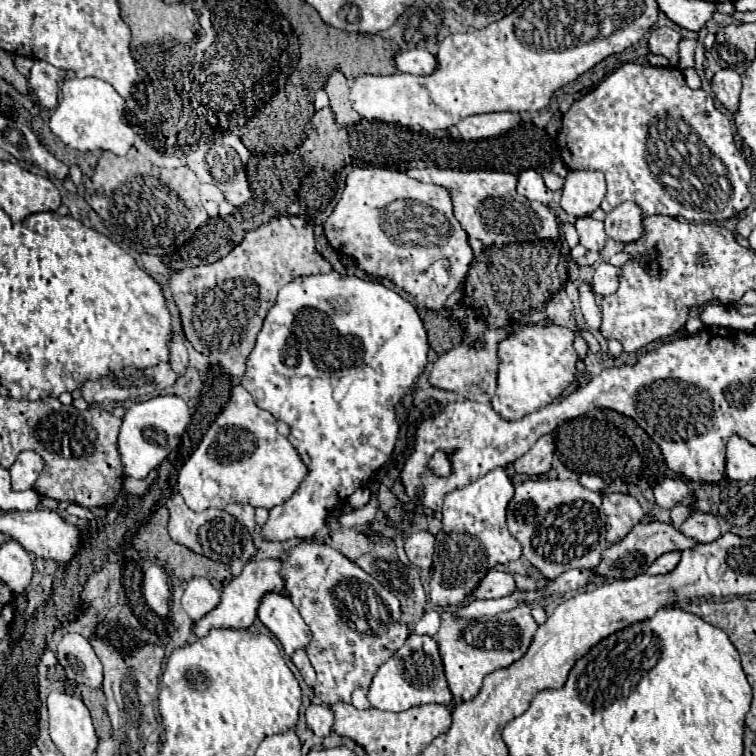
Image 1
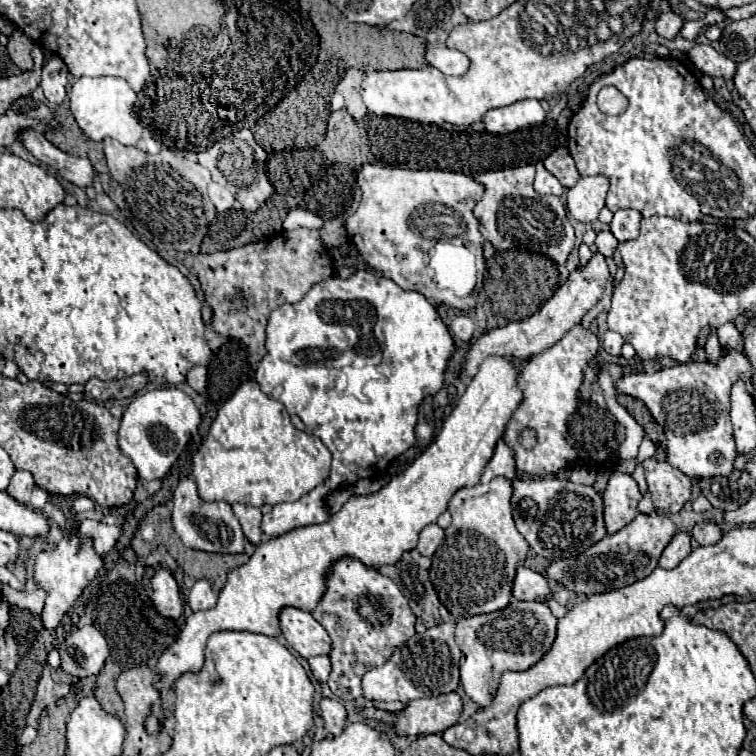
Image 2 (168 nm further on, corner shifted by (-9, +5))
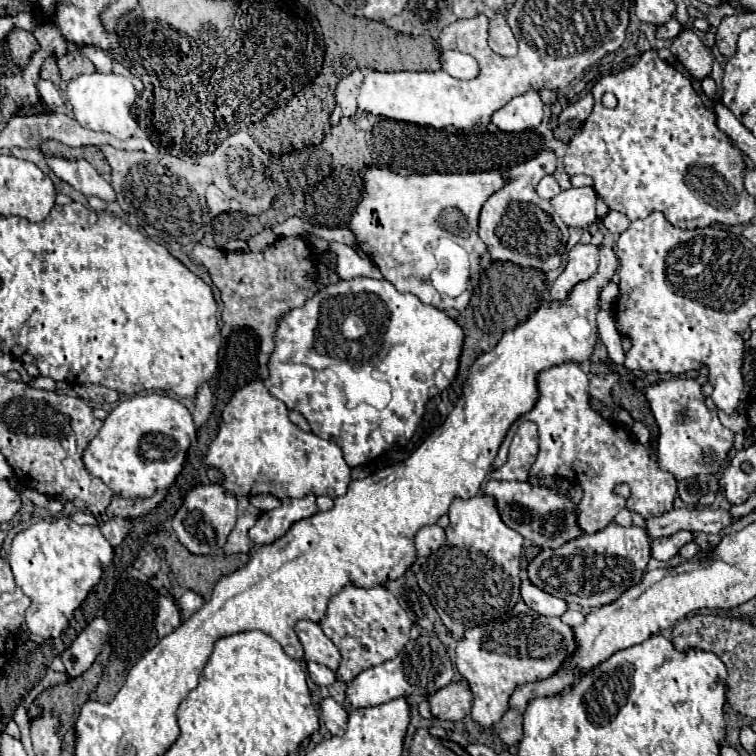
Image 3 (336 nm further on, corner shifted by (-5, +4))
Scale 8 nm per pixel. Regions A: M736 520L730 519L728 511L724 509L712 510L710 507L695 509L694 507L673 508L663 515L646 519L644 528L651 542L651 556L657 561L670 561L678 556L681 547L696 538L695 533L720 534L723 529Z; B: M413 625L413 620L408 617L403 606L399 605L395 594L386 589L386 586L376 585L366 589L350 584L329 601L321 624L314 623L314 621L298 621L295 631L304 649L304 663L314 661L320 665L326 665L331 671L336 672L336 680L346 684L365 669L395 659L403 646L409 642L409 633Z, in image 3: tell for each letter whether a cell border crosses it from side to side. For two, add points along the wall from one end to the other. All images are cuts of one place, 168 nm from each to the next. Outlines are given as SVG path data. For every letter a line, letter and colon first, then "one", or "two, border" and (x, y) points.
A: two, border (694, 533), (690, 530), (682, 529), (668, 536), (659, 536), (651, 542)
B: two, border (321, 624), (322, 632), (340, 653), (341, 658), (336, 672)

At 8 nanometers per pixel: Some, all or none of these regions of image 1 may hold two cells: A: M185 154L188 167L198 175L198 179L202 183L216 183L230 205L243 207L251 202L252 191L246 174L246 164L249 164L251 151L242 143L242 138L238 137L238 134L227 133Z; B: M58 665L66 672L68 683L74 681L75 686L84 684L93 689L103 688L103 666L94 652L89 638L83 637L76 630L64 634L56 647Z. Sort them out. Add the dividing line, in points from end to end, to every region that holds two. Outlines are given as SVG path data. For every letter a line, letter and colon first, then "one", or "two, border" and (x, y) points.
A: one
B: one

